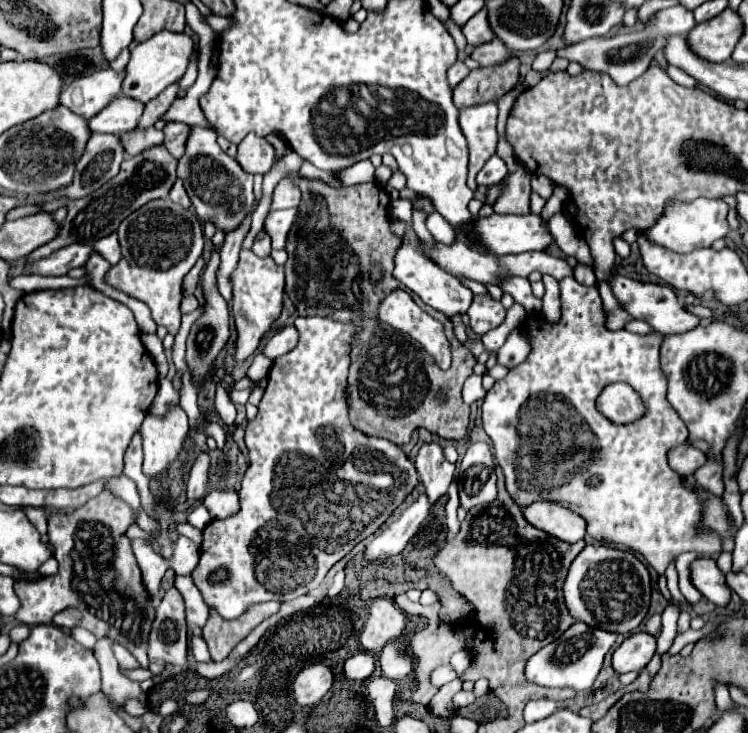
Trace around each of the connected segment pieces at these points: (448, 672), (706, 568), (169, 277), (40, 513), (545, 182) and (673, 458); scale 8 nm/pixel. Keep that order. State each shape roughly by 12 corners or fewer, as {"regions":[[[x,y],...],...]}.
{"regions":[[[442,666],[431,674],[431,683],[442,686],[457,677],[451,666]],[[709,557],[689,567],[693,587],[725,607],[731,591]],[[169,197],[125,217],[105,283],[177,335],[203,227]],[[25,507],[28,519],[41,535],[47,533],[47,511]],[[533,175],[531,189],[543,199],[553,191],[551,179]],[[691,445],[669,451],[669,467],[681,475],[695,473],[705,453]]]}

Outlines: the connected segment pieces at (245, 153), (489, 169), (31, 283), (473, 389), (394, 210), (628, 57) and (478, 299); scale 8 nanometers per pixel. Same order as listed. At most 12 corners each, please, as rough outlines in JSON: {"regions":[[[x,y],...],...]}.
{"regions":[[[249,133],[237,151],[237,163],[251,175],[265,175],[275,149]],[[499,155],[489,157],[479,171],[479,185],[499,183],[507,175]],[[17,275],[9,287],[19,291],[89,285],[87,279]],[[471,375],[463,385],[467,405],[481,401],[487,391],[479,375]],[[409,199],[391,201],[390,213],[411,223],[413,203]],[[669,7],[639,31],[585,39],[557,55],[627,85],[687,35],[693,11]],[[475,295],[467,315],[475,333],[503,323],[505,307]]]}

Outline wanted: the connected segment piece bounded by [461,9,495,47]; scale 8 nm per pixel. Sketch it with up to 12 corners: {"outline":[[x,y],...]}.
{"outline":[[485,9],[475,13],[463,35],[471,47],[489,43],[495,35]]}

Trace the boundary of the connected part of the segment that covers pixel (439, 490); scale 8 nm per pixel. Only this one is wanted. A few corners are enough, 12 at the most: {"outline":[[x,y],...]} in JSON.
{"outline":[[439,443],[421,445],[415,467],[431,503],[447,493],[455,465]]}

